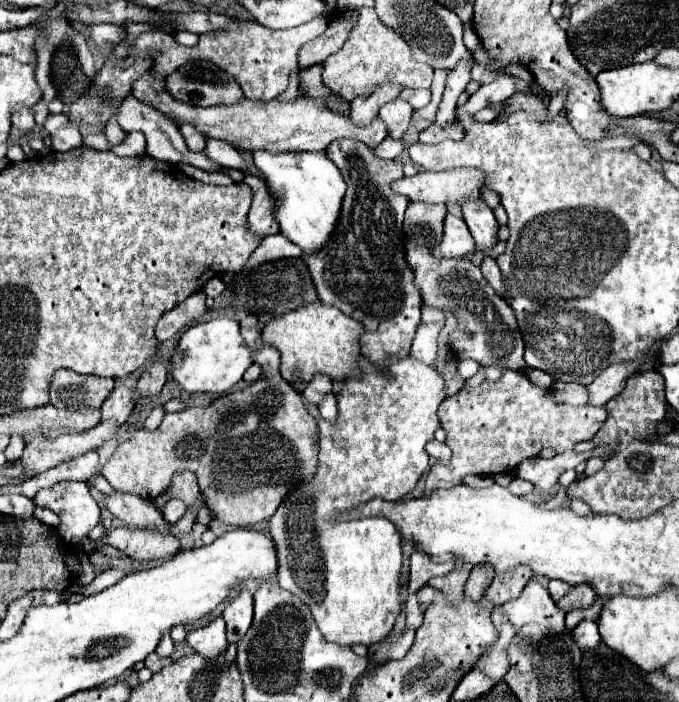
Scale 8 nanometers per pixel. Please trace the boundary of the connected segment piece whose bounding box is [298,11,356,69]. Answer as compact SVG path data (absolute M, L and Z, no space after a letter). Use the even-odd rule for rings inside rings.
M356 11L350 13L350 17L338 17L338 19L332 19L326 27L326 31L308 41L300 53L298 53L298 59L300 59L300 69L304 67L310 67L310 65L318 65L318 63L324 63L332 53L336 53L344 41L348 39L350 35L350 29L356 25Z

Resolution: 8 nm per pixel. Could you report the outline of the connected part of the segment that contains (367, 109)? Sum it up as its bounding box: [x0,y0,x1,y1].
[350,85,402,125]

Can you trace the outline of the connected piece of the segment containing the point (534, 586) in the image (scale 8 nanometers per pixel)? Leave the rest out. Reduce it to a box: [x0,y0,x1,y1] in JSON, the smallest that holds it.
[502,581,564,673]

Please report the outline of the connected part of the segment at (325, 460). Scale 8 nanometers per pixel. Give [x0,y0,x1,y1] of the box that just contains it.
[268,357,446,647]

